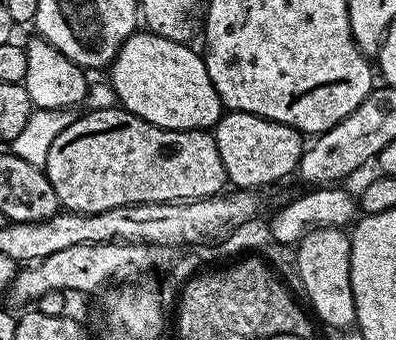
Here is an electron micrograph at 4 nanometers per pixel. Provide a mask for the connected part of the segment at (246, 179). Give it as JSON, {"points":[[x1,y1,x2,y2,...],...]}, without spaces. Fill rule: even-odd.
{"points":[[226,110,213,126,212,133,220,152,220,164,226,169,227,183,240,190,257,191,258,186,270,186,293,175,302,159,304,136,299,130,255,114]]}

